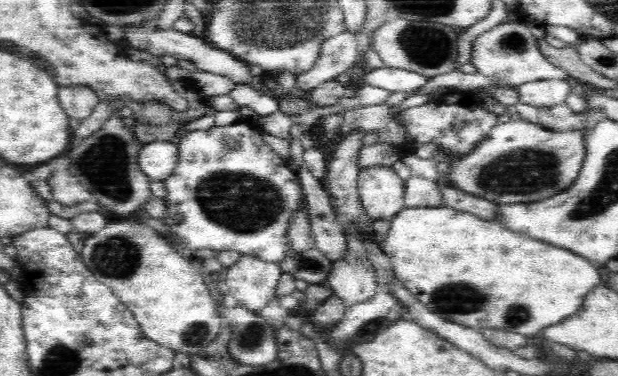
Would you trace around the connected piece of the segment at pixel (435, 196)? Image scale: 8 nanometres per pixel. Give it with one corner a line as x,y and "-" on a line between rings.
411,176
406,182
404,208
420,207
443,207
443,195
437,182

